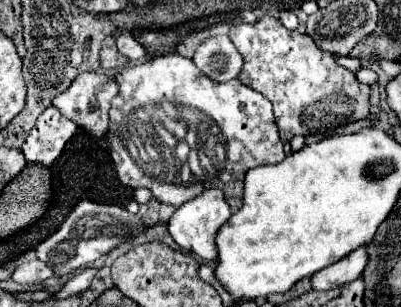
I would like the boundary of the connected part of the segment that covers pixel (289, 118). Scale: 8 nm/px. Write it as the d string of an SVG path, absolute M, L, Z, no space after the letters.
M262 16L254 24L234 26L230 40L244 58L238 80L272 102L282 142L290 142L296 134L328 132L368 116L370 86L360 84L354 72L334 64L332 54L318 50L308 34L286 30L278 18Z

